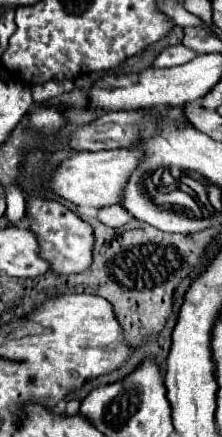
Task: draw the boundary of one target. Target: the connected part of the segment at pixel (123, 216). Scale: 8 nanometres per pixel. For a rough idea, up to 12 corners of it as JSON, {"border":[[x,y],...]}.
{"border":[[119,204],[97,210],[105,226],[123,226],[131,214]]}

